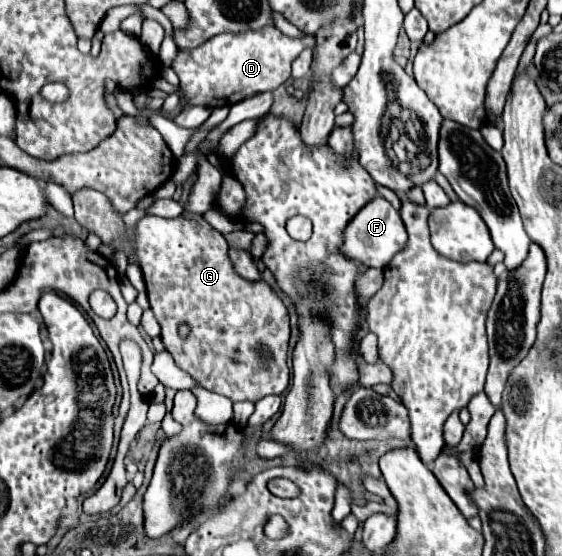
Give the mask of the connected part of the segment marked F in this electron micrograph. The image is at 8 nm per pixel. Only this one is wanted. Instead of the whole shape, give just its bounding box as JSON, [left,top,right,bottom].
[342,195,406,267]

